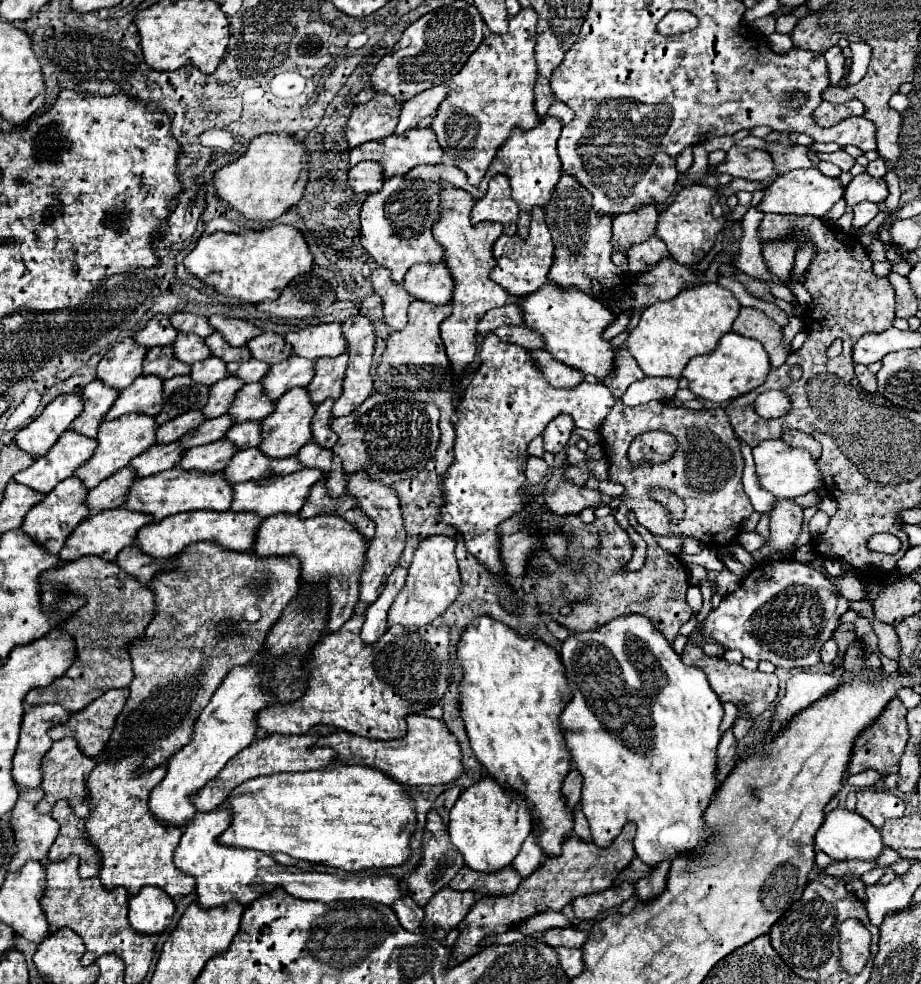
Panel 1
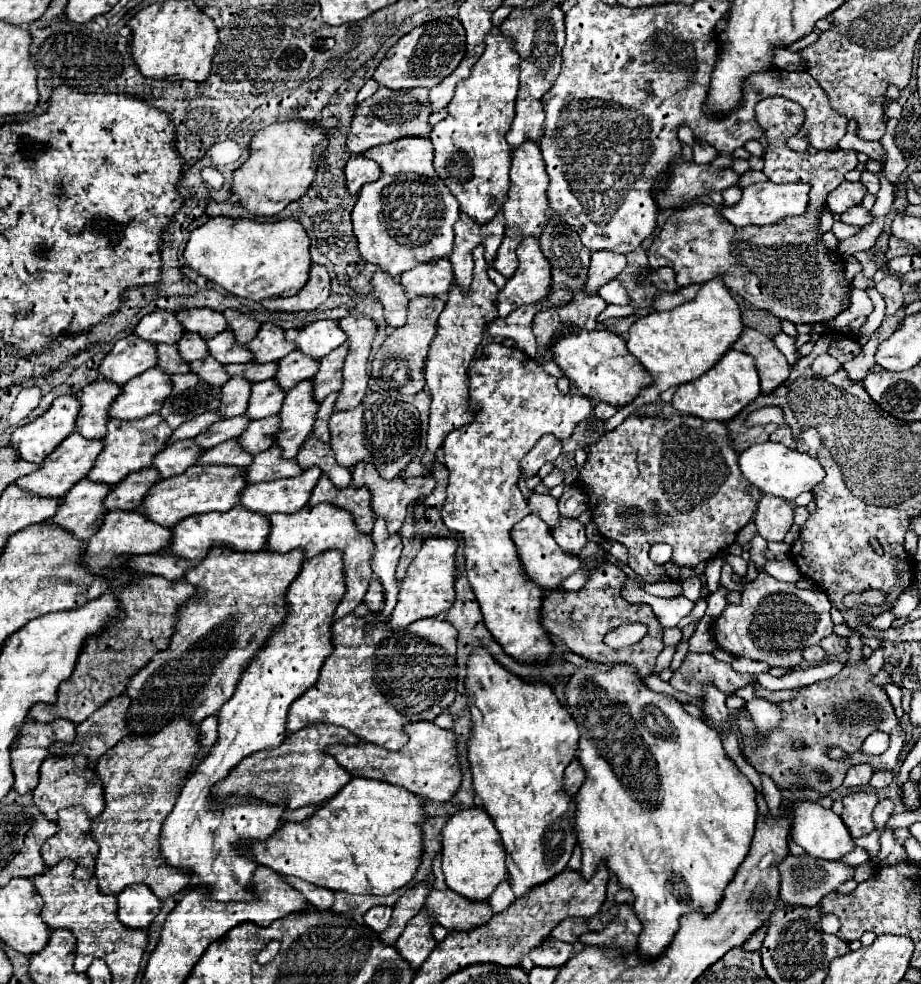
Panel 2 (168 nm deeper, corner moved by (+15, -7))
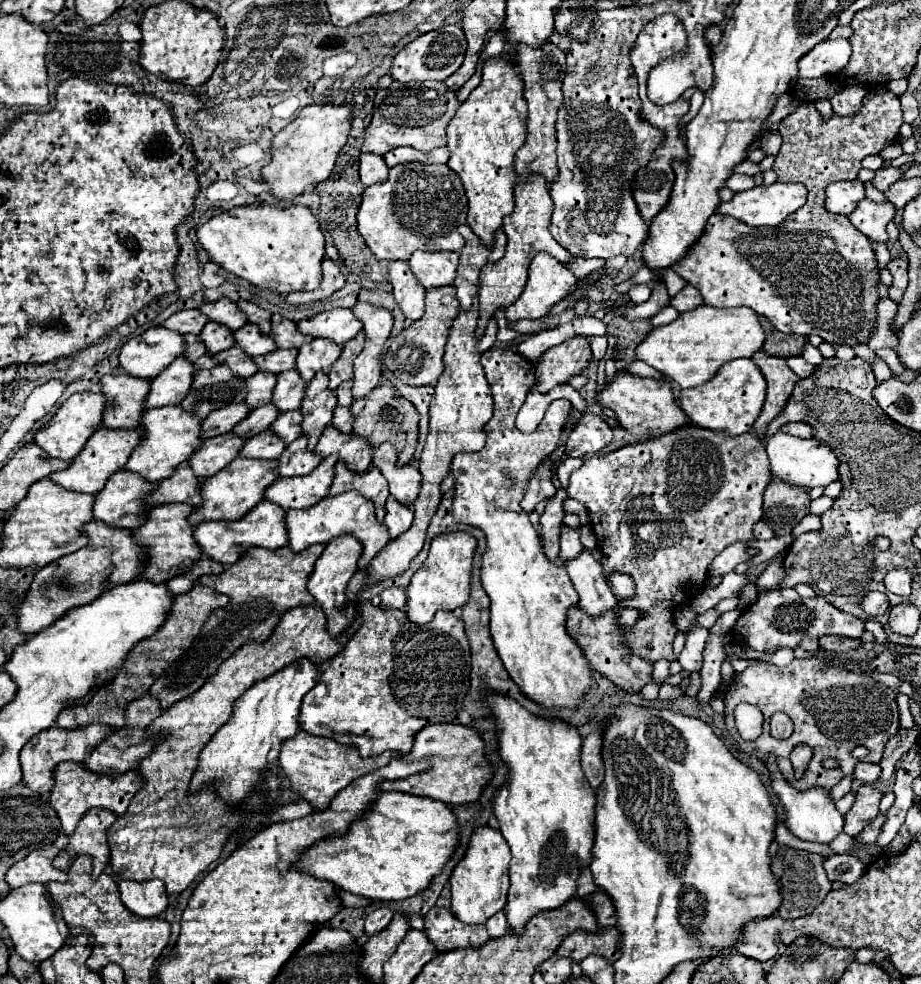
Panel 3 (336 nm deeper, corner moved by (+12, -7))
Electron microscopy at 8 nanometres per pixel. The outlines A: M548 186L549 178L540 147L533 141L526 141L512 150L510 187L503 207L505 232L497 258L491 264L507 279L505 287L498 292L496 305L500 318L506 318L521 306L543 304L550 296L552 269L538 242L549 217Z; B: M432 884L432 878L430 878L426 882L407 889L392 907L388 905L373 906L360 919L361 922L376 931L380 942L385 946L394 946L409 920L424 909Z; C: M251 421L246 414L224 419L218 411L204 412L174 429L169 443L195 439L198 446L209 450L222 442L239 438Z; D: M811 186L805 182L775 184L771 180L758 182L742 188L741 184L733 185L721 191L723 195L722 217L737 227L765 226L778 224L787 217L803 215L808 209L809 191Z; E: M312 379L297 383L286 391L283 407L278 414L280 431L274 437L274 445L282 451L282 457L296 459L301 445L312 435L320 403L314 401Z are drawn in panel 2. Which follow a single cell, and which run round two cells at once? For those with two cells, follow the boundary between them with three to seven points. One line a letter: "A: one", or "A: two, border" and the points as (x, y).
A: two, border (537, 239), (526, 236), (518, 244), (515, 250), (517, 266), (512, 276), (507, 279)
B: two, border (392, 907), (388, 924), (378, 933)
C: two, border (223, 419), (212, 424), (193, 438)
D: two, border (742, 188), (740, 197), (735, 203), (723, 205)
E: one

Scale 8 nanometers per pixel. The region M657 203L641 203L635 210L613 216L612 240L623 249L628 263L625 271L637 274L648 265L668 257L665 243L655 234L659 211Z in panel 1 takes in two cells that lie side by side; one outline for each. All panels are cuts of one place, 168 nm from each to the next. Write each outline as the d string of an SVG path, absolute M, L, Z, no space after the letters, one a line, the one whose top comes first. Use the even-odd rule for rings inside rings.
M641 203L635 210L613 216L612 240L627 252L633 244L644 242L655 234L659 211L657 203Z
M652 234L644 242L631 245L625 255L628 257L625 271L637 274L645 271L648 265L654 265L663 257L668 257L669 252L665 243L656 234Z

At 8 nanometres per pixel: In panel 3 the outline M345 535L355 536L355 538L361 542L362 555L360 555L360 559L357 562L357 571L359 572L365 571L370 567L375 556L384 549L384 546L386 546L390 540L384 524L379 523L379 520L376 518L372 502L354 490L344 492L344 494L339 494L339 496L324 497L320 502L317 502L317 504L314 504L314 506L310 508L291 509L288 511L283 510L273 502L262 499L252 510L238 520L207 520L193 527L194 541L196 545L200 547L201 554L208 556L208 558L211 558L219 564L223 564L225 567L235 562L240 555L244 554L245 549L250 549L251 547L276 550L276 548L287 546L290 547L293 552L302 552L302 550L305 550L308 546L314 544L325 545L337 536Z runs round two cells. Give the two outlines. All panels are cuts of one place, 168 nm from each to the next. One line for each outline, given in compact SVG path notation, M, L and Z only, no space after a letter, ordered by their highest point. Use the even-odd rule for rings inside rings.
M351 490L339 496L324 497L310 508L291 509L286 511L285 530L288 542L293 552L302 552L314 544L325 545L337 536L355 536L362 546L362 555L357 562L357 571L362 572L370 567L375 556L384 549L390 540L387 529L376 518L372 502L360 493Z
M262 499L238 520L207 520L197 524L193 527L194 541L200 547L201 554L226 567L244 554L245 549L259 547L276 550L276 548L287 546L285 515L286 511L280 506Z

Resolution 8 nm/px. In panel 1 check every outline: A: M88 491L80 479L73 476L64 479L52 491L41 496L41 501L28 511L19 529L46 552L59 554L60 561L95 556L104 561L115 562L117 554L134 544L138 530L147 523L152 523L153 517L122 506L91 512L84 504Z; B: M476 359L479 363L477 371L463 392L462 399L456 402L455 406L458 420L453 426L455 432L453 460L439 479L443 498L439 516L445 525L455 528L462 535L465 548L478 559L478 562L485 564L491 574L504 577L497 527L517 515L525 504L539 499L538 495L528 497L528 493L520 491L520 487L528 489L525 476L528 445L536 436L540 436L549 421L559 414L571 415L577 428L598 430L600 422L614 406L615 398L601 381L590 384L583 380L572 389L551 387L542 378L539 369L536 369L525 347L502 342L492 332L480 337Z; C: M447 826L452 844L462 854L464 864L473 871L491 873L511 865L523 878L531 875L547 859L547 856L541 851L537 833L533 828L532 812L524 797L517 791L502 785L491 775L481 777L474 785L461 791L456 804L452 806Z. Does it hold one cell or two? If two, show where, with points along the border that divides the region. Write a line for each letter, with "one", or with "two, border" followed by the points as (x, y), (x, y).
A: two, border (91, 513), (71, 531), (61, 546), (59, 553)
B: one
C: two, border (533, 828), (519, 846), (519, 850), (511, 864)

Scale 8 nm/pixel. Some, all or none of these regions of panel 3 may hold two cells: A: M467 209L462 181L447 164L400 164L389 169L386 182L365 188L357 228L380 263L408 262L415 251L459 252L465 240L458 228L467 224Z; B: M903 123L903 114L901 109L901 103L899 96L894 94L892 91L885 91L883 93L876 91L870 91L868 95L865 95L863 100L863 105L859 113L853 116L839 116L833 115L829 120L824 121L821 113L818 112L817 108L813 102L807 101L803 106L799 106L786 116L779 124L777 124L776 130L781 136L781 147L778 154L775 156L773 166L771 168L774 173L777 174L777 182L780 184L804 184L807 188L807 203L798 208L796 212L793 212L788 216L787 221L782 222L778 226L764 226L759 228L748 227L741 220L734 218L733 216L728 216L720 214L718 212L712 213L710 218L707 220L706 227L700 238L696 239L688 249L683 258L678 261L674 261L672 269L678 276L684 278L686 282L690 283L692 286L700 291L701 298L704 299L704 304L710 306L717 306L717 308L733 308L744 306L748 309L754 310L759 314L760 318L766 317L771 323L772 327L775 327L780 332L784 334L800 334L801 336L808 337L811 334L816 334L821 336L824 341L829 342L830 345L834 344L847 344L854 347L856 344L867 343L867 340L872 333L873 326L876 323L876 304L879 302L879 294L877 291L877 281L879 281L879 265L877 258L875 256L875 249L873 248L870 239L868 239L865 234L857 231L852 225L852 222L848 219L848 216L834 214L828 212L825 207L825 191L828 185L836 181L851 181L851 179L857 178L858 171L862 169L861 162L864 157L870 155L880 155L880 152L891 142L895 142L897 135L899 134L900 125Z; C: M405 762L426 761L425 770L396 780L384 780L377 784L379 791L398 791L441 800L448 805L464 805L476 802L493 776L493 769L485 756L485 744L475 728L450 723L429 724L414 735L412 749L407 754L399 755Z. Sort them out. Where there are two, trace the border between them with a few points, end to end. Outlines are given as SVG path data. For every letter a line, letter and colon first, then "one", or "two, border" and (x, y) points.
A: one
B: one
C: one

